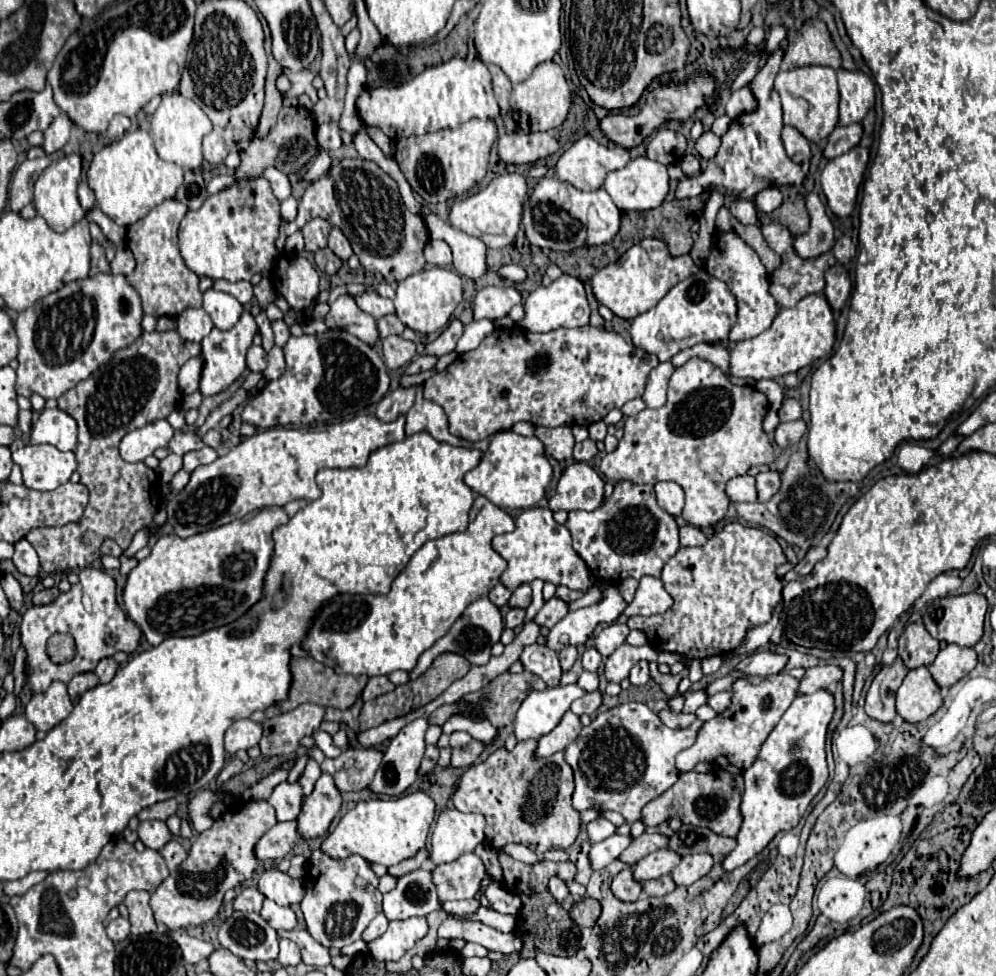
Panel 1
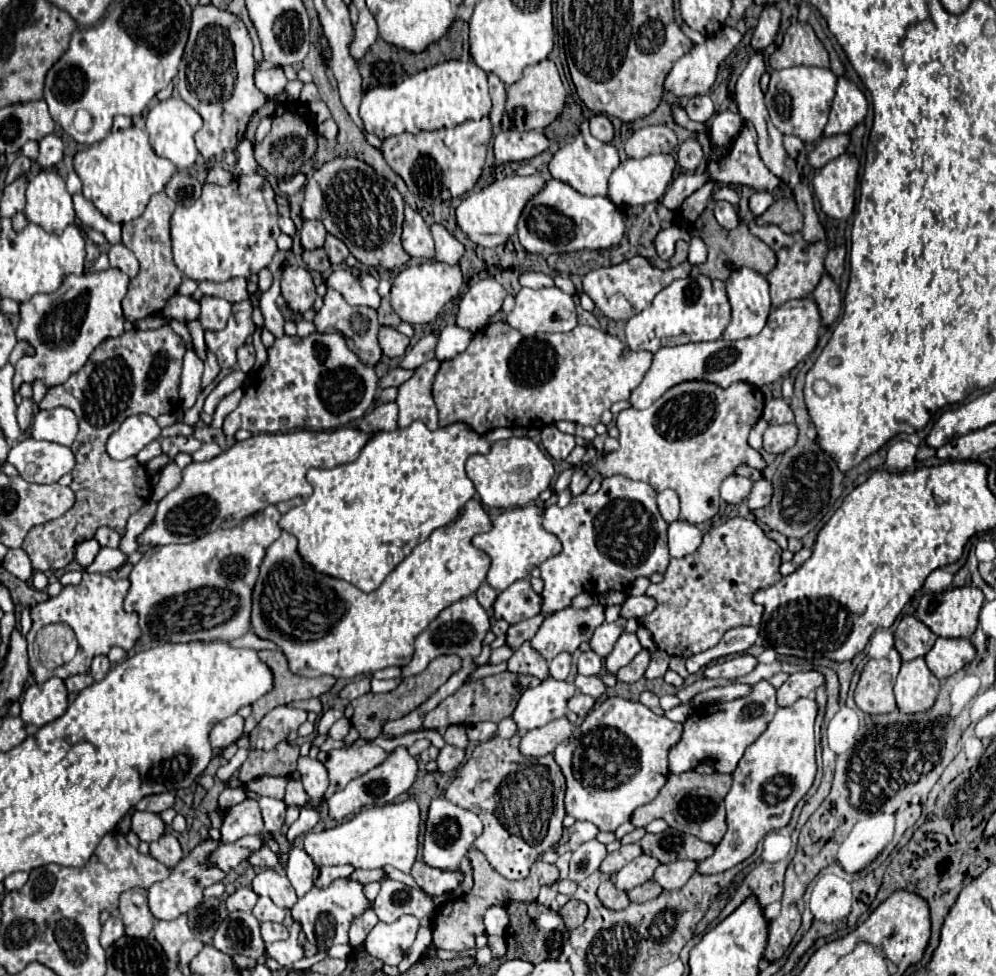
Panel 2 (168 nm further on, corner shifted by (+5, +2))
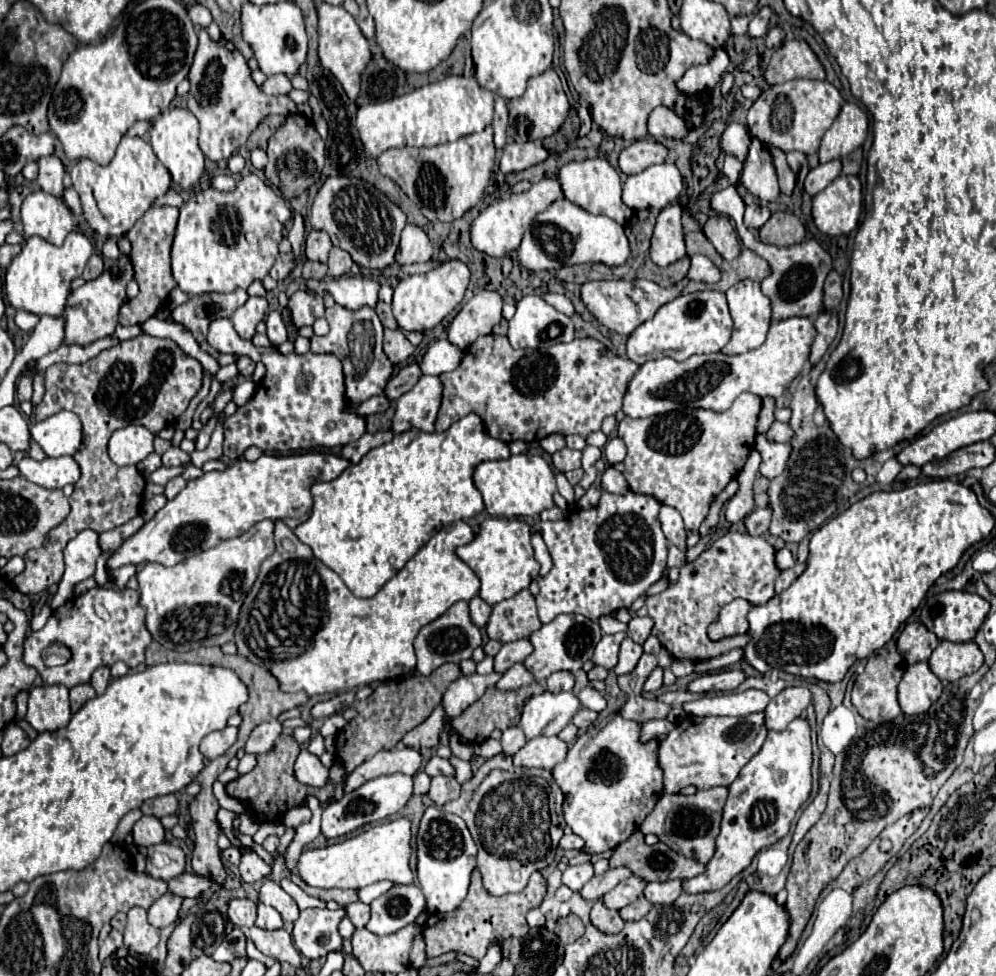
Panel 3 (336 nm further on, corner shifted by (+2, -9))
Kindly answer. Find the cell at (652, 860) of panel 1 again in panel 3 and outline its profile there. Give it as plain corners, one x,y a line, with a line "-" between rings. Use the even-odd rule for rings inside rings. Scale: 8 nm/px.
632,874
632,876
626,878
624,882
620,882
616,888
612,888
602,900
604,900
604,904
606,904
608,908
612,908
612,910
622,910
624,906
632,904
638,896
642,896
646,884
648,884
648,882
646,882
644,878

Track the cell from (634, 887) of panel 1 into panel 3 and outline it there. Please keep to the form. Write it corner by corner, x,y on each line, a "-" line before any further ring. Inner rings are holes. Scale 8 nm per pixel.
598,900
590,912
590,920
596,928
600,928
606,934
616,934
624,928
624,920
620,918
618,910
610,910
606,908
606,904
602,900

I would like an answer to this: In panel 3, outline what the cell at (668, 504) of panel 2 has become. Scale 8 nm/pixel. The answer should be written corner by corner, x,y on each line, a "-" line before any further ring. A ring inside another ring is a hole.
662,506
660,524
662,524
662,532
666,534
670,544
674,544
678,548
686,548
686,528
684,528
682,516
676,508

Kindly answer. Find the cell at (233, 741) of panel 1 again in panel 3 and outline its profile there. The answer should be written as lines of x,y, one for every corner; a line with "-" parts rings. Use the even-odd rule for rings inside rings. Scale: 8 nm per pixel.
228,726
224,730
218,730
218,732
212,732
208,734
202,744
200,744
200,752
204,754
204,758
208,760
214,760
218,756
222,756
238,738
238,728
234,726

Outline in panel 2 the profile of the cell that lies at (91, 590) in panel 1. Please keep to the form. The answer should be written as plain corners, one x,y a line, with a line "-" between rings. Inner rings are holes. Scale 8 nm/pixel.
83,573
83,579
79,585
67,585
63,587
63,591
57,597
51,597
43,603
37,603
31,609
31,619
33,619
33,627
27,633
27,645
29,645
29,667
31,673
35,675
37,683
47,681
49,677
59,677
59,679
67,679
71,675
79,675
79,673
89,673
91,661
95,655
107,655
111,647
123,647
125,651
131,651
137,643
137,639
141,637
141,629
137,623
137,615
135,613
125,613
123,611
123,599
129,591
129,579
111,579
107,575
101,573
-
49,623
67,623
71,625
71,629
77,635
79,641
79,649
73,661
55,667
55,669
45,669
33,655
33,647
31,641
35,639
35,633
49,625

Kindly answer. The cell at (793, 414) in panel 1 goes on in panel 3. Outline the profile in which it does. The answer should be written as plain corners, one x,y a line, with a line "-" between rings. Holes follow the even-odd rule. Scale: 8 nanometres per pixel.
774,420
770,430
766,432
766,436
768,436
768,440
774,440
774,442
790,442
794,436
794,430
790,428
790,424

